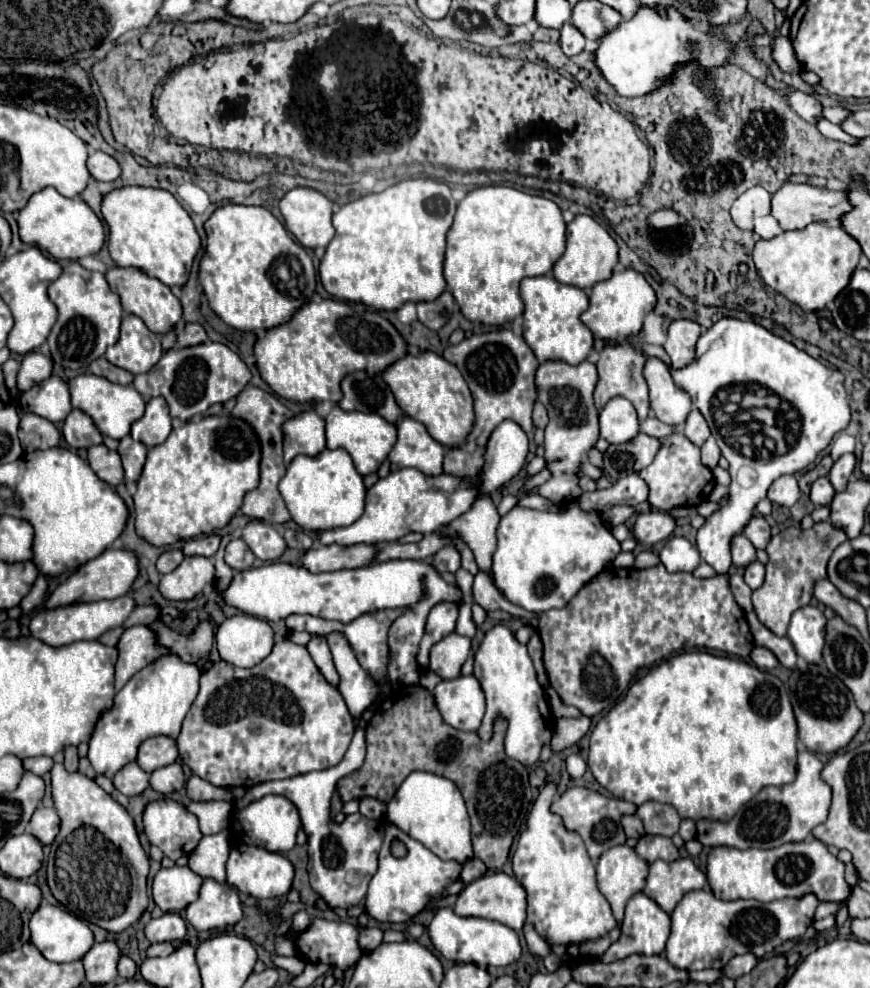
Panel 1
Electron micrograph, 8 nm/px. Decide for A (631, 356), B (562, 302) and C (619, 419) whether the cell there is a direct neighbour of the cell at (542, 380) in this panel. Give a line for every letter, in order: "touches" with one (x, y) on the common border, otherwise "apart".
A: touches (595, 386)
B: touches (564, 361)
C: touches (598, 424)

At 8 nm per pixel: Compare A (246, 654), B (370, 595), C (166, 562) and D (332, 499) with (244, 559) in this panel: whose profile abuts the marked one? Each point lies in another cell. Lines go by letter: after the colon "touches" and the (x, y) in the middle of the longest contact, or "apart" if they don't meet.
A: apart
B: touches (244, 569)
C: apart
D: apart

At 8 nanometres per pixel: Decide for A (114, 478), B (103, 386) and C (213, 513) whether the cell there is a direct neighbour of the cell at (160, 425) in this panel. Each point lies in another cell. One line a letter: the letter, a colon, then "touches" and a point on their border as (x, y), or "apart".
A: apart
B: touches (139, 418)
C: touches (161, 443)

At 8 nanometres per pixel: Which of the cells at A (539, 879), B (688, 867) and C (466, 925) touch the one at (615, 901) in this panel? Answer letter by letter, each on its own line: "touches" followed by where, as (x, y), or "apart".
A: touches (604, 897)
B: touches (647, 877)
C: apart

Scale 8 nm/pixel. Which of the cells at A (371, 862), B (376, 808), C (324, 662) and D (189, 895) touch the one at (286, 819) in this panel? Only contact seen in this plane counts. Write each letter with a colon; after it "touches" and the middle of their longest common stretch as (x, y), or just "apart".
A: touches (277, 795)
B: apart
C: apart
D: apart

